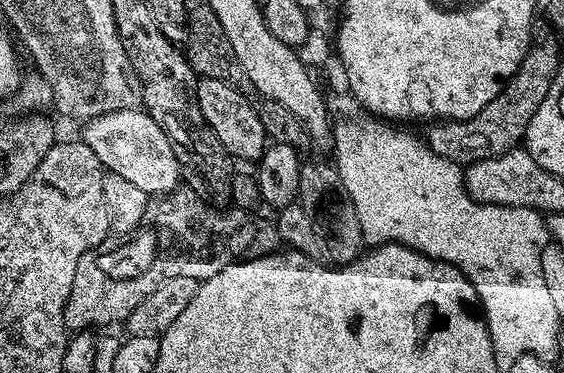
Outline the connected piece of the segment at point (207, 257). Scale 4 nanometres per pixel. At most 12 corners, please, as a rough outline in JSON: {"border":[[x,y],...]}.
{"border":[[196,190],[154,197],[79,260],[65,329],[124,323],[165,278],[276,254],[276,221]]}

